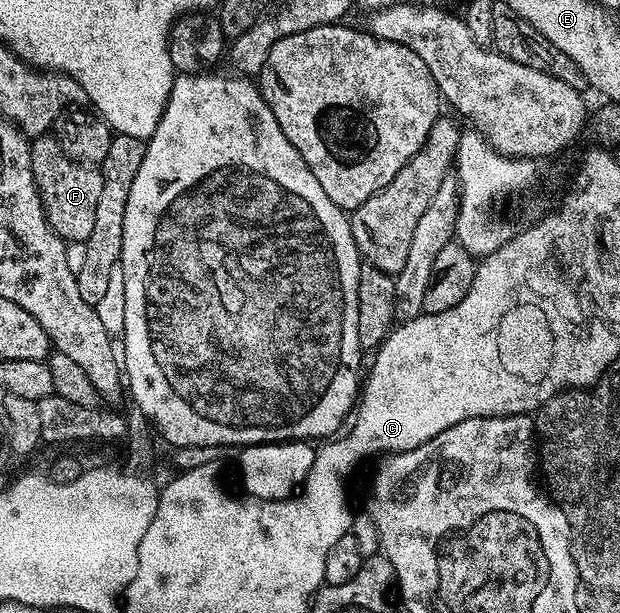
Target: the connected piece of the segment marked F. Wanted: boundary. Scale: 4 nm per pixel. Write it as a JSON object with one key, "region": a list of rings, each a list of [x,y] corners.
{"region":[[[52,135],[31,138],[28,150],[36,189],[40,193],[40,202],[48,225],[65,243],[87,241],[90,230],[94,228],[98,198],[102,195],[104,176],[100,174],[99,168],[95,165],[86,165],[66,155],[66,151],[62,151],[59,140]]]}

